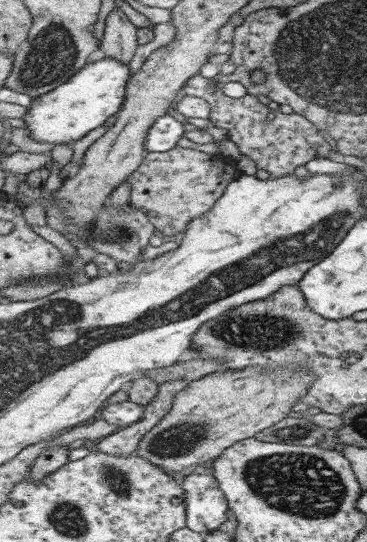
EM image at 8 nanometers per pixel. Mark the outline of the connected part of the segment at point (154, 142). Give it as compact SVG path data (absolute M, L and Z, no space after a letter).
M167 113L161 116L157 123L153 124L152 131L149 131L147 151L151 154L168 152L179 143L183 133L183 123L175 119L171 113Z

